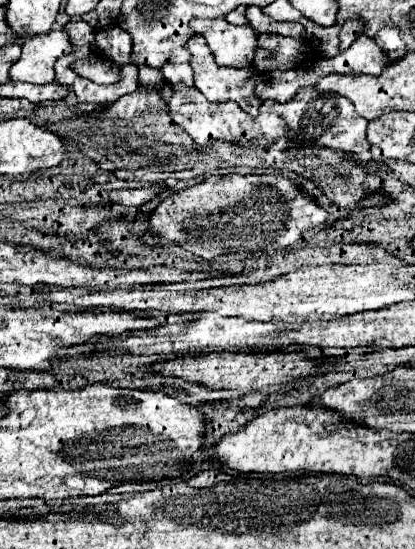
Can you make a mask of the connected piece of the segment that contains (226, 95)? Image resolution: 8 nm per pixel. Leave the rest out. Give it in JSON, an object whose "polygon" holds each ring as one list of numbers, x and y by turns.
{"polygon":[[191,37,185,47,191,53,191,67,193,67,193,79,195,79,195,87,211,101,211,103,225,103,225,101,235,101,245,113,249,113,251,117,257,117,257,107,261,105,261,99,255,95,255,85,257,85,257,77,251,69,241,71,241,69,231,69,231,67,219,67,213,61,213,55,205,43,203,37]]}

